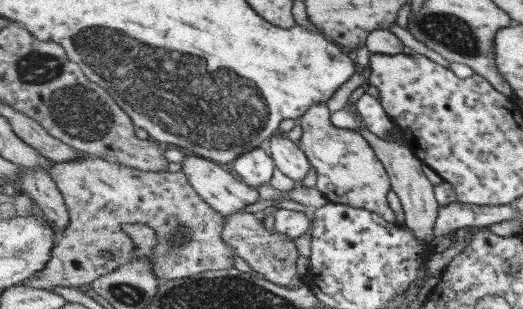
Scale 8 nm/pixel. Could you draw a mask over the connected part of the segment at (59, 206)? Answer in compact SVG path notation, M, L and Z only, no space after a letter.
M42 167L24 168L20 184L22 192L31 197L38 209L58 227L58 230L68 229L70 212L68 212L64 197L50 173L44 171Z

